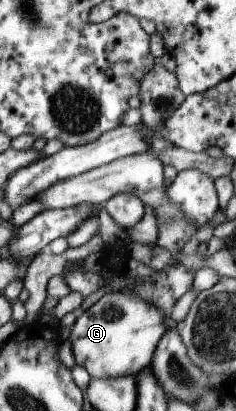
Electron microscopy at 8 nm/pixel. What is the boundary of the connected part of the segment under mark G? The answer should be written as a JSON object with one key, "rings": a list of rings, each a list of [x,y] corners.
{"rings":[[[106,293],[75,320],[68,339],[75,364],[84,367],[94,379],[127,376],[137,379],[151,364],[158,342],[166,334],[165,315],[160,308],[142,300],[138,294]]]}

